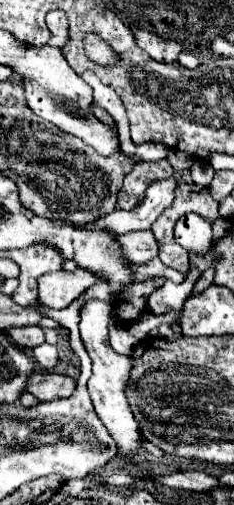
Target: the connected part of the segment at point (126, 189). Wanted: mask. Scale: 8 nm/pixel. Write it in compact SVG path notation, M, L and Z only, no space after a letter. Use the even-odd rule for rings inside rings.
M167 159L153 161L153 163L139 163L125 177L125 183L121 187L121 195L119 195L119 201L117 201L119 207L131 211L145 197L145 189L147 189L147 185L151 181L157 181L157 179L163 179L163 177L171 177L171 175L173 175L173 169L171 169Z

